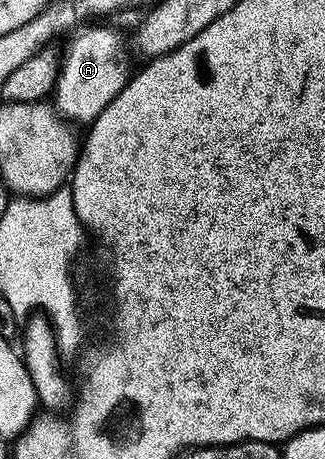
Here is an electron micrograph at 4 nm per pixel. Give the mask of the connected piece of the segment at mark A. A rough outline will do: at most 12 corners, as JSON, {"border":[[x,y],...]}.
{"border":[[119,31],[71,34],[54,88],[56,112],[80,127],[130,76]]}

